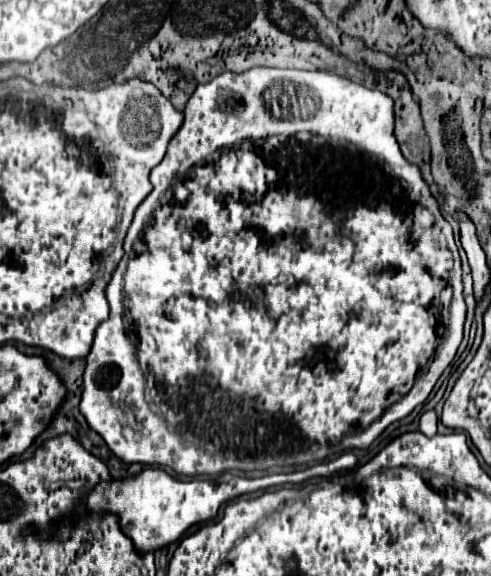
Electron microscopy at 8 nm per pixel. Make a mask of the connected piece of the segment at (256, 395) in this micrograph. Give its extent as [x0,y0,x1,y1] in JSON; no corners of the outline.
[80,66,466,476]

